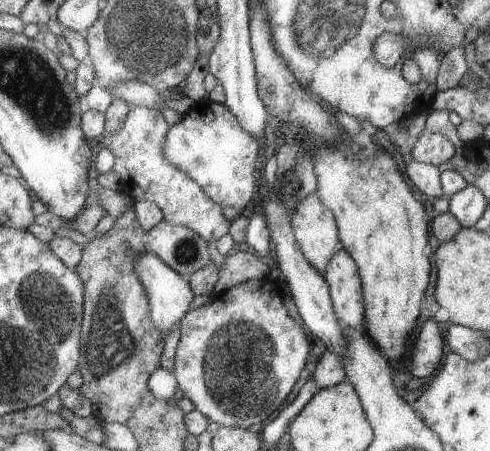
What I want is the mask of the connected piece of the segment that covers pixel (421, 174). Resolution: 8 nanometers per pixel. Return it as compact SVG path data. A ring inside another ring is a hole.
M414 159L410 162L405 162L405 164L407 176L423 195L426 195L430 200L435 197L444 197L449 201L450 196L446 196L444 193L441 182L442 171L438 169L438 166Z

